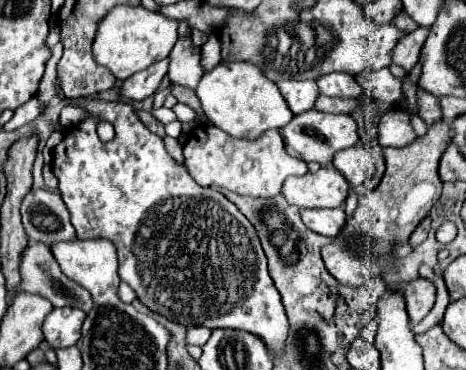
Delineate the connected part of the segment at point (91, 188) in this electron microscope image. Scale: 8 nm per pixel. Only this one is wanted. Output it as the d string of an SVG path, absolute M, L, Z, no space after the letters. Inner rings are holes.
M71 100L75 102L77 106L89 110L91 118L77 124L77 126L71 126L65 130L65 136L63 136L63 142L59 146L53 148L53 172L59 180L59 192L61 192L61 198L63 202L67 204L69 212L71 212L71 224L75 226L75 232L77 232L77 238L81 240L89 240L89 238L107 238L111 240L115 246L117 246L117 254L119 254L119 276L123 282L127 282L137 298L141 300L141 304L145 304L149 310L157 312L157 314L163 314L165 318L173 320L173 322L179 322L183 326L207 326L211 330L215 328L233 328L233 330L247 330L255 336L259 336L269 350L273 352L281 352L283 350L283 344L285 344L285 338L287 338L287 330L289 330L289 322L287 322L287 316L285 316L285 310L283 310L283 304L281 304L281 296L277 292L277 288L273 286L273 280L267 272L267 258L263 254L263 248L259 244L259 238L255 234L255 228L253 224L217 190L213 188L203 188L199 186L189 170L179 164L177 160L173 160L165 146L163 146L163 140L149 132L137 118L135 110L131 104L127 102L79 102L79 100ZM101 120L109 120L115 128L115 138L111 142L101 142L95 128L97 128L97 122Z

